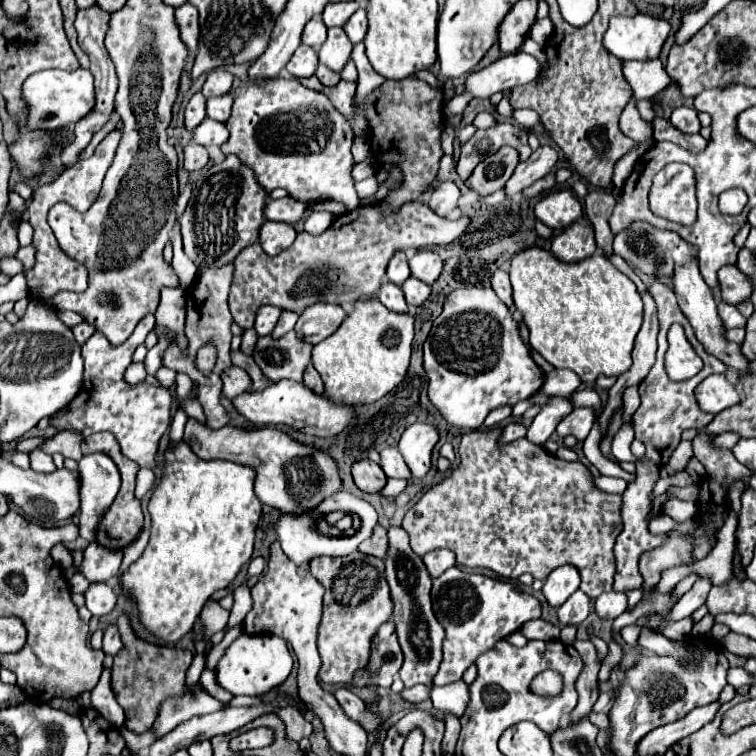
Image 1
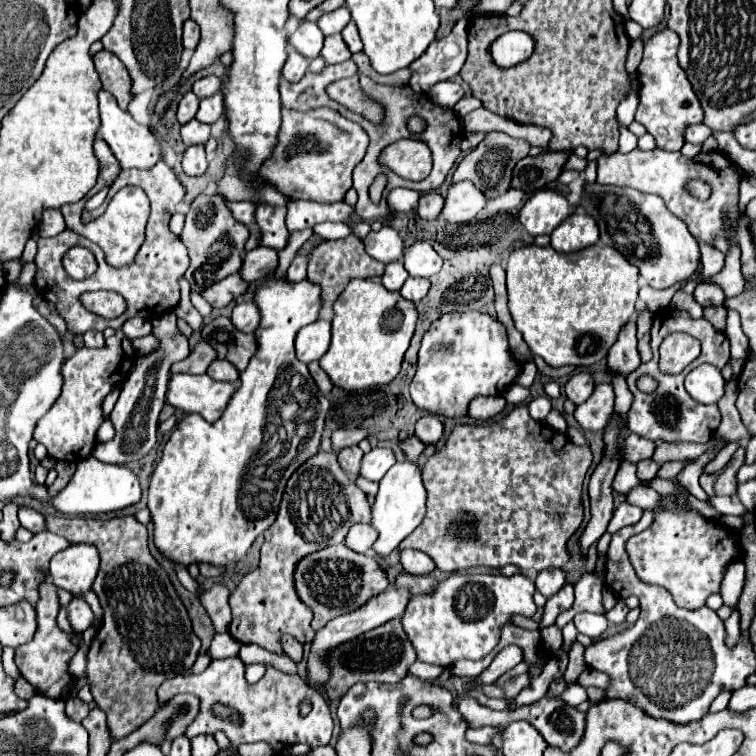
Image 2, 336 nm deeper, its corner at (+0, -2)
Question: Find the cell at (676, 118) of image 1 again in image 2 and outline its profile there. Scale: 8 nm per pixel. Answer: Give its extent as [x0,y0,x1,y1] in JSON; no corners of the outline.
[685,124,711,144]

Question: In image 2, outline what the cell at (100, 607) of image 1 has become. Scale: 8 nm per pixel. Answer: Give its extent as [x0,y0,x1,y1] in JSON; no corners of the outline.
[67,596,95,632]

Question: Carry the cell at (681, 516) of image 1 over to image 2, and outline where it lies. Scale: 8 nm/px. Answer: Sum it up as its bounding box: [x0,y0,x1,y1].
[707,498,747,516]

